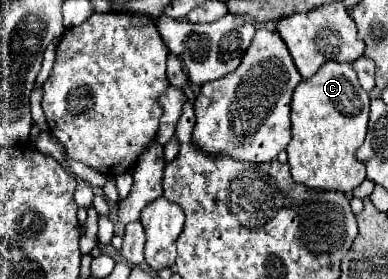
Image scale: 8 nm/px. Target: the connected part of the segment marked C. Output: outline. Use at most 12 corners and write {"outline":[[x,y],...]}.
{"outline":[[351,64],[301,80],[293,180],[343,194],[365,180],[369,94]]}

